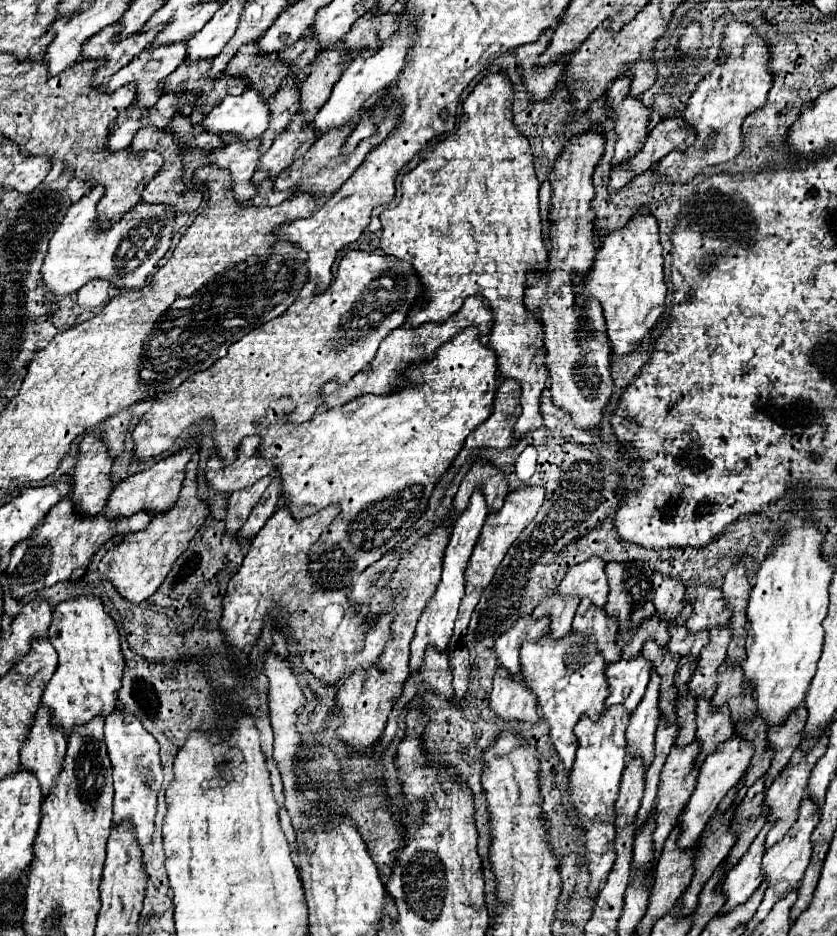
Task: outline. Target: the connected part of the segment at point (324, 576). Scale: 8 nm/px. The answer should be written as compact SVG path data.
M467 328L449 344L437 348L431 362L405 372L407 384L387 396L365 394L345 406L319 410L311 420L291 426L285 434L263 444L263 454L273 454L283 482L285 504L295 518L311 516L329 504L339 504L341 514L323 532L309 552L311 576L323 588L349 586L367 566L393 550L423 518L429 498L441 476L449 470L465 438L493 412L499 386L497 356L481 342L477 328Z

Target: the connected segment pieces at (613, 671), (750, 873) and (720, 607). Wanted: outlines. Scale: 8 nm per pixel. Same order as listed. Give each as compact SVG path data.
M641 654L629 660L621 658L609 664L605 674L609 680L611 694L605 700L605 708L623 704L625 708L629 708L629 712L633 712L633 708L637 708L637 704L641 702L641 696L645 694L651 668L653 666L649 664L649 660L645 660L645 656Z
M769 824L761 828L747 854L727 872L727 878L723 882L723 894L727 898L727 904L721 908L721 914L733 910L739 904L745 904L745 900L749 900L749 896L763 882L761 856L765 854L765 832L769 832Z
M707 582L695 588L695 600L691 602L693 610L687 620L687 628L691 632L699 632L703 628L713 628L719 622L719 616L729 610L723 600L723 592L719 586Z

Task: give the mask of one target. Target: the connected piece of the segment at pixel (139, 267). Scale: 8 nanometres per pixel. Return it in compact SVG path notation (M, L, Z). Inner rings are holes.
M93 186L79 202L71 204L63 222L49 242L49 252L45 256L41 274L45 286L59 296L73 294L93 278L109 280L119 288L143 288L149 274L159 266L159 260L171 246L173 224L177 214L165 204L145 204L139 202L131 208L123 220L109 226L109 230L99 230L97 226L97 202L105 194L105 186ZM67 250L75 250L67 258Z

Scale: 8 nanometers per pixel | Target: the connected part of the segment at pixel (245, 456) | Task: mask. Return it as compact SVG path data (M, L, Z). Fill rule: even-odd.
M247 436L241 442L239 456L233 464L217 470L217 472L207 472L207 480L213 490L217 492L235 492L249 488L255 484L259 478L267 476L273 472L273 460L269 456L259 454L261 446L261 436Z

